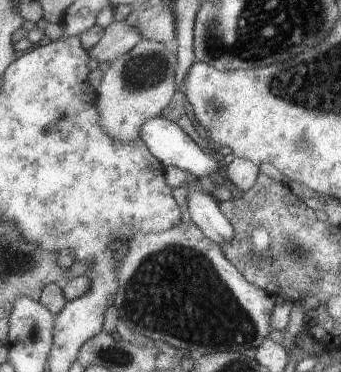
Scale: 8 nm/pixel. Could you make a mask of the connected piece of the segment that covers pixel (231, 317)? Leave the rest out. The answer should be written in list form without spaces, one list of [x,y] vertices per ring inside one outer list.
[[[180,186],[180,189],[176,189],[176,199],[183,209],[183,220],[175,228],[165,232],[150,232],[149,234],[139,232],[136,236],[130,238],[130,243],[128,243],[130,245],[129,251],[123,259],[123,265],[119,268],[120,287],[114,305],[118,311],[118,319],[123,321],[135,335],[144,337],[150,341],[160,340],[169,343],[171,346],[187,350],[195,356],[203,356],[210,352],[223,352],[226,350],[240,352],[241,354],[243,351],[248,351],[248,349],[257,350],[266,341],[266,335],[274,330],[272,329],[272,325],[270,325],[270,319],[272,319],[274,307],[276,307],[276,301],[278,301],[277,294],[272,294],[268,290],[249,282],[248,278],[239,270],[239,267],[226,257],[222,245],[217,244],[212,238],[209,238],[203,232],[203,229],[200,229],[200,226],[196,225],[189,208],[189,193],[192,190],[190,186]]]

